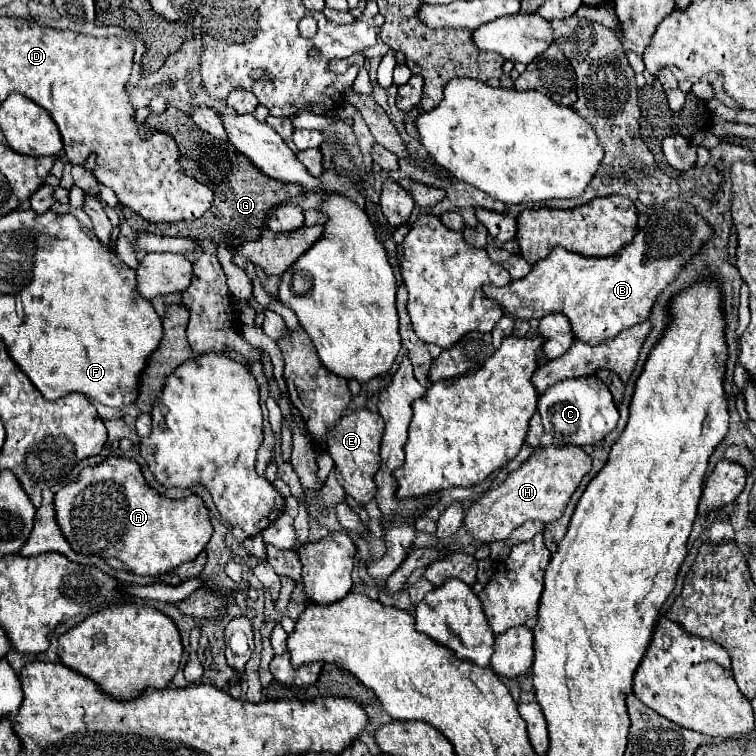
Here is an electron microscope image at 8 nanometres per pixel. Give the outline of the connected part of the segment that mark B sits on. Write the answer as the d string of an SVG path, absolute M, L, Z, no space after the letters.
M670 199L648 215L646 227L638 229L634 239L616 255L584 257L558 247L544 261L538 261L524 279L504 287L484 285L484 293L496 299L510 317L530 321L542 319L554 311L564 313L570 319L576 339L598 345L600 341L616 337L620 331L646 321L658 295L712 237L712 227L694 205Z

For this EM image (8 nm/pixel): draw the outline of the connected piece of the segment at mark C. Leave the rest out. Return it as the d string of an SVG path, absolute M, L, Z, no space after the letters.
M598 377L568 379L546 389L538 399L538 413L542 417L544 431L560 443L570 445L596 445L602 441L618 423L618 409L608 387Z

